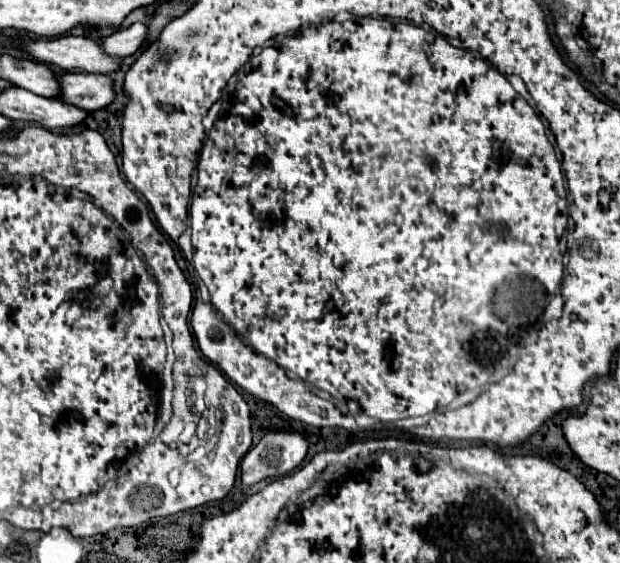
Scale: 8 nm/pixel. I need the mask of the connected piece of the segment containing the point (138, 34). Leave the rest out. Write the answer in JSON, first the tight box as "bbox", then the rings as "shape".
{"bbox":[96,23,146,57],"shape":[[[134,23],[126,29],[120,27],[112,35],[100,37],[96,41],[100,47],[104,47],[104,53],[108,53],[110,57],[128,57],[138,51],[144,37],[146,37],[146,25]]]}

